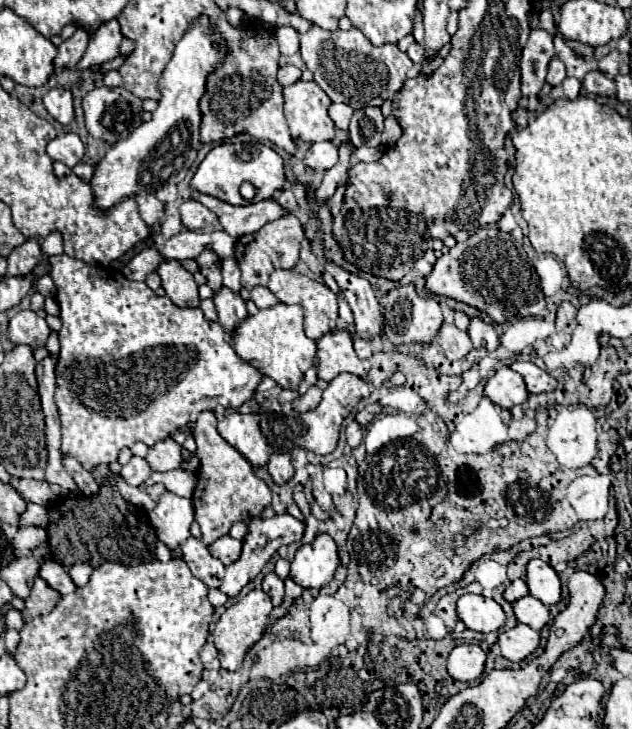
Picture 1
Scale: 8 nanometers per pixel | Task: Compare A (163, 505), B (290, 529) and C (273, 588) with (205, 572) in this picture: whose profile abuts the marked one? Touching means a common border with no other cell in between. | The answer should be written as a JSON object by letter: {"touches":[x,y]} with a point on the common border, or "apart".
{"A":{"touches":[180,546]},"B":{"touches":[222,578]},"C":"apart"}

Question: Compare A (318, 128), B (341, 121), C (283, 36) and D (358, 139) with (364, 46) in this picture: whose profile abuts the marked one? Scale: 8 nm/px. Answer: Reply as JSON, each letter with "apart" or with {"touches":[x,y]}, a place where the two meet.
{"A":{"touches":[323,91]},"B":{"touches":[344,103]},"C":{"touches":[299,43]},"D":{"touches":[366,106]}}

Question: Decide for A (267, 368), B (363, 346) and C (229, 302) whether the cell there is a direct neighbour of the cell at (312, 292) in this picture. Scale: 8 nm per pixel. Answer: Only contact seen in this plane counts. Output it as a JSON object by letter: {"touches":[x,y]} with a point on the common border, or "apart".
{"A":{"touches":[303,318]},"B":"apart","C":"apart"}

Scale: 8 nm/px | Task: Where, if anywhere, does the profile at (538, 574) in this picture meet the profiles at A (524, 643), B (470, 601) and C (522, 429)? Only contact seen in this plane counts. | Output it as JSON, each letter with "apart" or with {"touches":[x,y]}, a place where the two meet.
{"A":"apart","B":"apart","C":"apart"}

